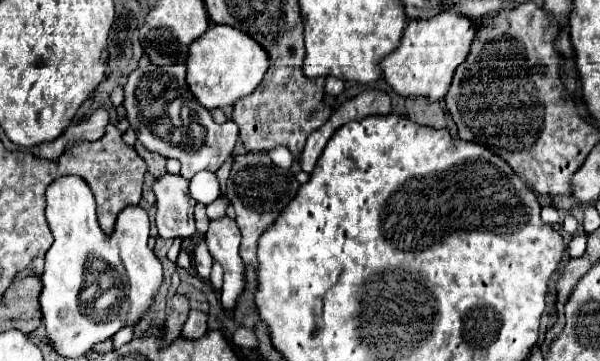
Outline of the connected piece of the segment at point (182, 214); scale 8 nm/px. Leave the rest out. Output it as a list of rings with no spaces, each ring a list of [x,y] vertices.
[[[165,175],[153,185],[157,197],[157,227],[163,239],[185,239],[195,233],[193,207],[195,199],[189,195],[189,181],[181,175]]]

